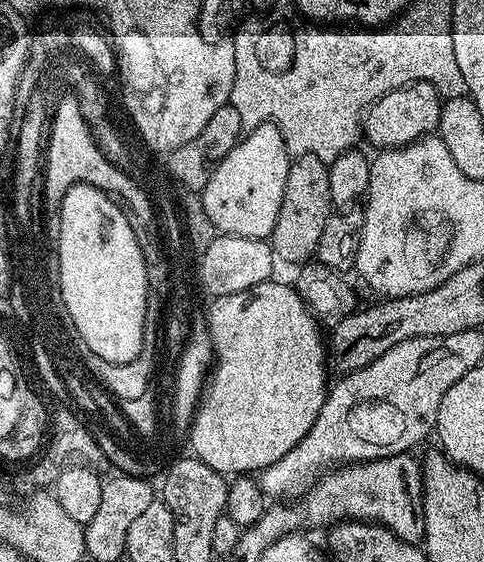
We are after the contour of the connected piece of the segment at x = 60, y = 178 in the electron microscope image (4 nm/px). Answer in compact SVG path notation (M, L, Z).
M58 101L51 119L51 125L47 130L47 153L44 155L43 163L43 170L49 174L49 204L51 207L61 206L65 193L75 183L82 181L83 174L81 174L81 170L89 170L87 180L93 186L97 186L100 189L102 186L109 186L109 194L113 190L117 190L113 197L114 199L118 200L122 194L125 194L125 198L130 197L133 199L134 193L128 178L122 177L121 174L117 173L117 170L113 170L109 163L105 162L105 159L101 158L100 154L97 154L97 149L93 148L95 140L88 125L82 122L82 117L79 116L79 112L77 116L63 116L63 103Z

